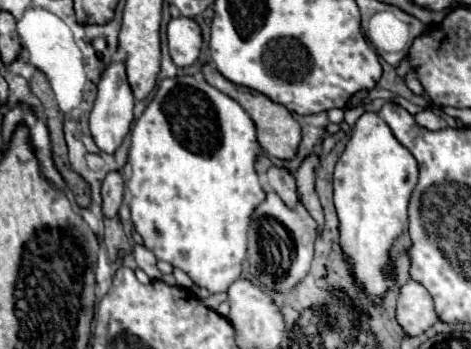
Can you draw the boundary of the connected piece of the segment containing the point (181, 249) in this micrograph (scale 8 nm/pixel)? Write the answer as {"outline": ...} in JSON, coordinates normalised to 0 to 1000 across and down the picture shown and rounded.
{"outline":[[[380,215],[372,226],[346,226],[333,266],[329,266],[329,278],[325,278],[325,289],[312,301],[304,330],[291,341],[287,370],[278,381],[278,427],[274,427],[278,513],[274,513],[270,536],[278,547],[278,628],[282,628],[282,645],[287,645],[291,668],[304,679],[304,702],[316,719],[325,719],[333,742],[355,748],[367,765],[389,771],[410,799],[414,817],[439,828],[444,840],[482,834],[486,817],[512,794],[512,759],[516,759],[516,742],[524,731],[524,662],[529,662],[533,610],[563,570],[563,547],[554,536],[550,501],[546,501],[541,473],[537,473],[546,438],[554,438],[554,421],[546,410],[541,358],[537,358],[533,335],[520,324],[520,312],[503,289],[495,289],[486,272],[478,272],[465,255],[448,249],[439,232],[418,232],[406,215]]]}

